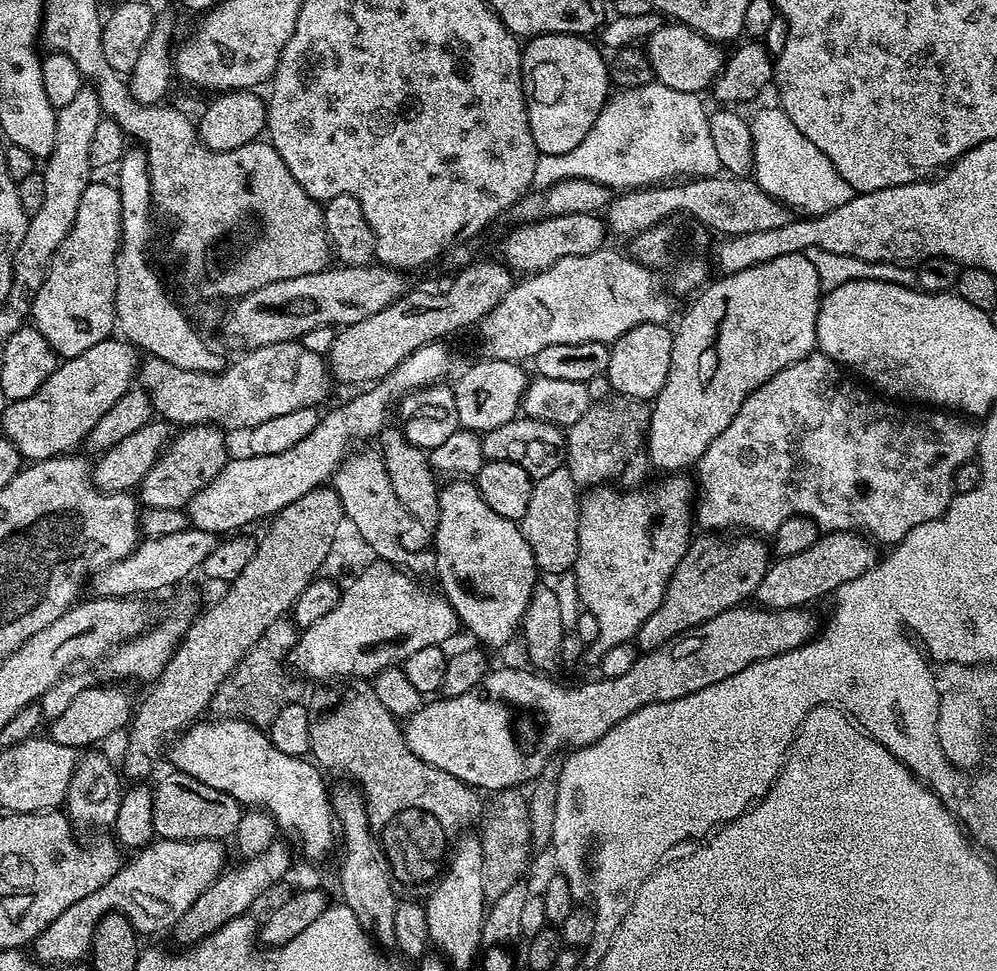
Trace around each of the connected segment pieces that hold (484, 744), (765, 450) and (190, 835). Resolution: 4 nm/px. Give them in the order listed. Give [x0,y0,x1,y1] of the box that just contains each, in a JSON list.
[[403,606,818,794],[694,350,981,546],[152,771,242,842]]

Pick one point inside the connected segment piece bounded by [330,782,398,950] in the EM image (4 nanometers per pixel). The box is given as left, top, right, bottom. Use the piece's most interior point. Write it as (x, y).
(366, 883)

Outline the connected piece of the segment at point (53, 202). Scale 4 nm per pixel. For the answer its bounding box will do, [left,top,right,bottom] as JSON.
[7,86,102,317]

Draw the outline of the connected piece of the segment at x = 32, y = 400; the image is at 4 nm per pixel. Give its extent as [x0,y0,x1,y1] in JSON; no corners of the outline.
[3,338,138,462]

